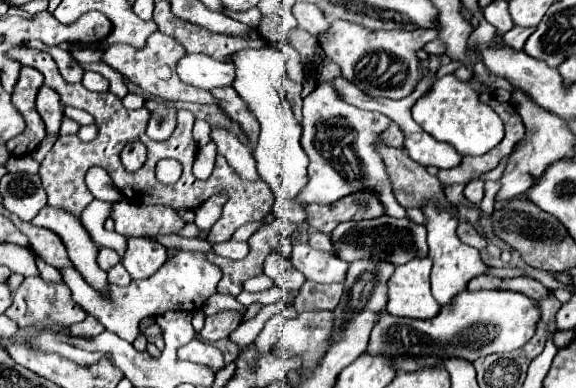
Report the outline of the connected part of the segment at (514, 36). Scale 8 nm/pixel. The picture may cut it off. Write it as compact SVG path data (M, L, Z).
M515 26L515 28L511 28L511 30L503 36L503 40L505 40L505 44L511 46L513 50L523 50L523 44L525 44L525 40L531 36L531 32L533 32L533 28Z

